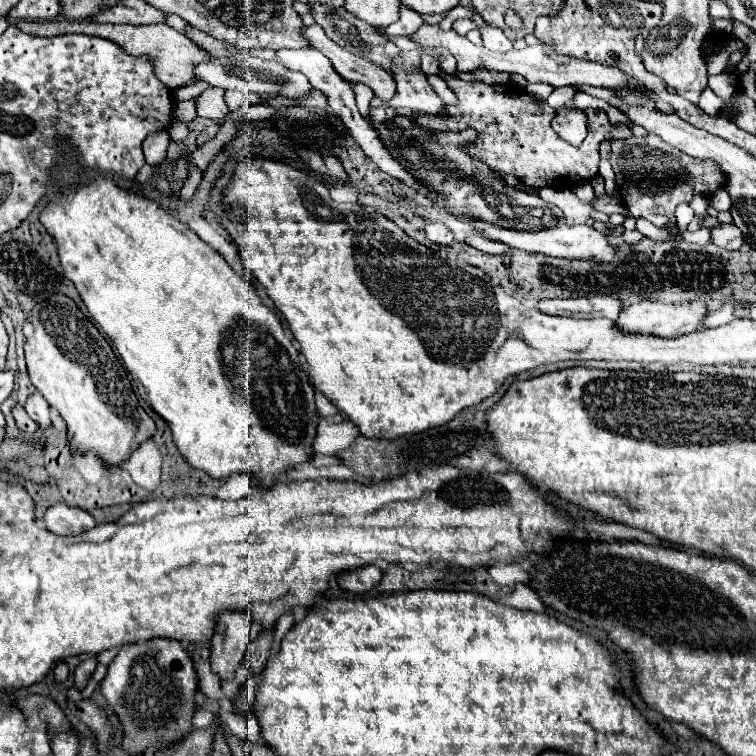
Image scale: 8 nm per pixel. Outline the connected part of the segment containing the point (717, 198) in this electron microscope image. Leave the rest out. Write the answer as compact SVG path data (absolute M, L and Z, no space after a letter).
M719 190L715 196L713 196L713 208L717 210L717 212L725 212L725 210L729 210L731 208L731 198L729 198L729 194L725 192L725 190Z

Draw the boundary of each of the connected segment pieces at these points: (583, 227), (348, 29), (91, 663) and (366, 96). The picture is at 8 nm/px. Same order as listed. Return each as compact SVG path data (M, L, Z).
M471 220L471 226L475 226L477 230L483 232L485 238L489 240L499 240L509 244L511 248L521 248L527 252L541 252L553 258L569 258L569 260L595 260L595 262L611 262L617 252L615 248L609 244L607 236L599 230L595 230L593 226L587 224L577 224L577 226L569 226L565 222L559 222L553 228L541 230L541 232L519 232L519 230L507 230L495 224L485 224L485 222L475 222Z
M313 4L311 6L311 16L317 20L317 24L325 30L325 34L337 42L341 48L347 48L351 54L355 56L363 56L365 60L381 66L383 70L391 72L391 60L395 56L401 54L401 50L389 40L385 38L383 34L379 34L375 28L371 28L367 22L363 20L357 20L353 14L349 14L345 8L333 8L333 6L327 6L327 4Z
M91 656L91 658L85 658L77 668L75 668L75 672L73 672L73 682L75 682L75 688L77 690L82 691L85 686L87 686L87 680L89 680L89 676L93 674L93 670L95 670L95 666L97 666L97 658L95 656Z
M355 84L353 86L355 90L355 96L357 96L357 106L359 106L359 112L367 118L369 116L369 102L373 100L373 90L367 88L365 84Z

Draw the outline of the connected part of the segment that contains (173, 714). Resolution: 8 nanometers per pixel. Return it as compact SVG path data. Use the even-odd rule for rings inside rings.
M153 638L147 642L135 642L123 646L113 662L109 664L109 670L101 682L101 694L105 696L109 708L117 714L123 730L123 742L121 748L129 754L143 754L157 744L173 746L181 738L185 738L193 730L193 716L197 710L195 696L199 692L199 674L195 668L195 662L187 654L187 650L169 638Z

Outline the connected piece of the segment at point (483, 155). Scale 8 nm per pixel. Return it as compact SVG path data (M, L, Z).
M439 72L439 76L445 78L449 88L457 94L459 104L447 106L445 116L427 116L417 114L417 122L429 130L465 130L475 128L479 132L479 138L475 144L467 150L471 156L487 162L493 170L501 174L513 174L515 178L523 180L531 186L569 186L579 180L591 180L597 174L597 154L599 154L599 142L609 134L611 138L629 138L629 126L613 128L607 120L607 114L603 110L589 108L587 110L587 128L589 134L579 146L571 146L565 140L559 140L559 136L551 128L551 108L547 108L545 102L533 100L523 90L513 90L513 84L471 84L457 76L449 76L445 72Z

